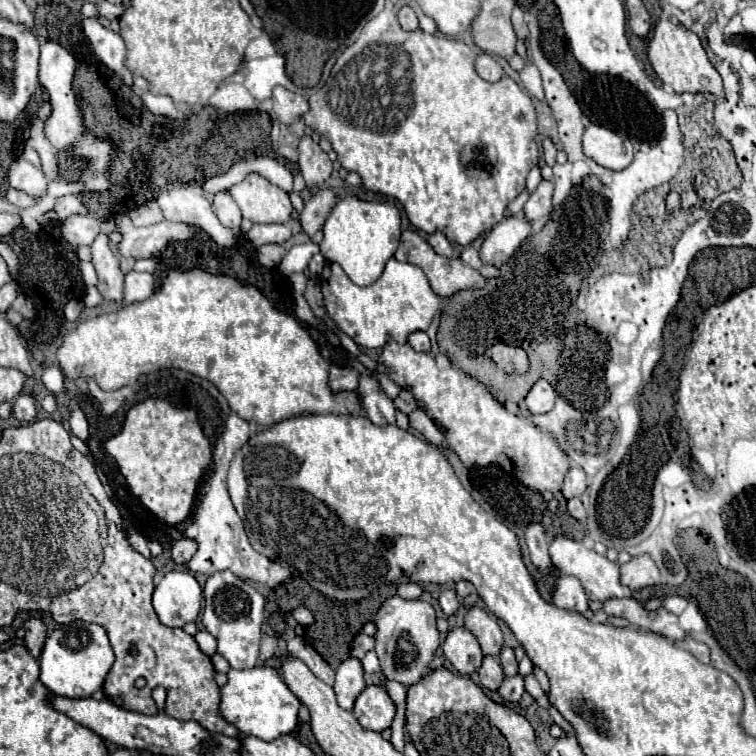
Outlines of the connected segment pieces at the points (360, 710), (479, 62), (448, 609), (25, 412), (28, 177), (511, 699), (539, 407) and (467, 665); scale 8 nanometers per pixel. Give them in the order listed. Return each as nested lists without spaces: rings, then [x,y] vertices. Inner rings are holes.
[[[367,686],[357,696],[355,706],[353,706],[353,714],[365,730],[383,732],[393,722],[395,704],[389,698],[389,694],[385,690],[381,690],[379,686]]]
[[[479,54],[475,60],[475,68],[477,74],[487,82],[497,82],[503,78],[503,68],[489,54]]]
[[[447,588],[447,590],[441,592],[441,596],[439,596],[439,604],[441,604],[441,608],[443,608],[443,612],[445,612],[447,616],[455,614],[457,608],[461,606],[461,602],[459,602],[459,598],[457,598],[457,594],[455,594],[453,588]]]
[[[19,394],[13,402],[13,418],[17,418],[19,422],[31,422],[35,414],[35,398],[29,394]]]
[[[17,158],[9,168],[9,184],[17,190],[27,192],[35,200],[39,200],[41,196],[45,196],[49,180],[45,178],[45,174],[39,168],[35,168],[33,164],[29,164],[23,158]]]
[[[513,676],[513,678],[505,678],[501,688],[499,688],[499,694],[501,698],[507,702],[507,704],[517,704],[523,696],[525,688],[523,688],[523,676]]]
[[[539,380],[527,394],[525,404],[531,414],[547,414],[553,410],[555,400],[557,400],[557,392],[551,388],[551,384],[547,380]]]
[[[467,628],[451,630],[443,644],[443,652],[459,674],[473,674],[483,662],[481,646]]]

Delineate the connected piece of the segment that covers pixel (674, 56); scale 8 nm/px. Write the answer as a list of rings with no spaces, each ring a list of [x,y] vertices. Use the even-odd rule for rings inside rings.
[[[661,18],[655,24],[653,38],[651,38],[649,48],[647,48],[647,56],[649,56],[649,62],[655,70],[655,74],[661,78],[661,82],[669,84],[677,94],[683,94],[683,92],[693,92],[693,94],[711,92],[711,94],[723,96],[721,76],[713,68],[713,64],[709,62],[707,54],[701,46],[701,40],[691,30],[687,30],[679,24],[673,24],[667,18]]]

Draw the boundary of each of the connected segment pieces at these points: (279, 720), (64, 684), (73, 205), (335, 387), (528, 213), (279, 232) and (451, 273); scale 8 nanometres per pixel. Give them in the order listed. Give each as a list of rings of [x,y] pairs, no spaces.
[[[253,666],[243,670],[229,670],[229,682],[221,688],[221,716],[239,728],[239,738],[251,734],[261,740],[275,740],[291,734],[299,724],[301,700],[287,688],[275,668]]]
[[[91,622],[63,624],[63,626],[57,626],[43,644],[43,650],[39,656],[39,666],[41,666],[39,680],[49,692],[57,696],[65,696],[73,700],[89,698],[97,690],[101,690],[103,680],[109,668],[113,666],[113,660],[115,660],[115,654],[103,626],[91,624]]]
[[[65,196],[65,198],[59,198],[57,204],[55,204],[55,210],[57,210],[57,216],[61,220],[69,218],[69,216],[75,216],[75,214],[89,214],[89,210],[85,208],[85,204],[81,202],[79,196]]]
[[[329,366],[329,386],[331,386],[331,392],[351,392],[357,388],[357,370],[347,366],[347,368],[341,368],[341,366]]]
[[[543,180],[539,188],[529,196],[529,200],[523,206],[523,216],[529,222],[535,222],[551,212],[551,194],[553,194],[553,182]]]
[[[253,224],[245,236],[259,248],[263,244],[285,244],[291,238],[291,230],[285,224]]]
[[[403,230],[401,232],[401,240],[399,240],[399,248],[395,252],[395,258],[399,262],[409,262],[409,264],[415,264],[419,266],[429,284],[431,284],[431,290],[441,296],[441,298],[449,298],[453,296],[455,292],[461,292],[461,290],[467,290],[467,288],[481,288],[485,284],[485,278],[471,266],[463,264],[461,258],[445,258],[445,256],[439,256],[429,244],[427,240],[423,240],[415,230]]]

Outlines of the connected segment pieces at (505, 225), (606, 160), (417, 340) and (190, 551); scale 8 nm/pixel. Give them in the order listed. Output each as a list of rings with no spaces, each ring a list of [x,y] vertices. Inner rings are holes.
[[[503,218],[485,236],[485,242],[479,250],[481,262],[499,268],[505,260],[509,260],[509,256],[513,256],[513,252],[521,246],[529,232],[531,224],[525,218]]]
[[[591,124],[585,130],[583,152],[587,158],[609,170],[623,170],[633,162],[631,140],[597,124]]]
[[[413,332],[409,334],[409,340],[407,340],[417,352],[429,352],[429,336],[425,332]]]
[[[181,538],[181,540],[177,540],[177,542],[173,544],[173,548],[171,548],[171,556],[173,556],[173,560],[175,560],[177,564],[189,562],[195,552],[197,552],[197,542],[191,540],[191,538]]]

